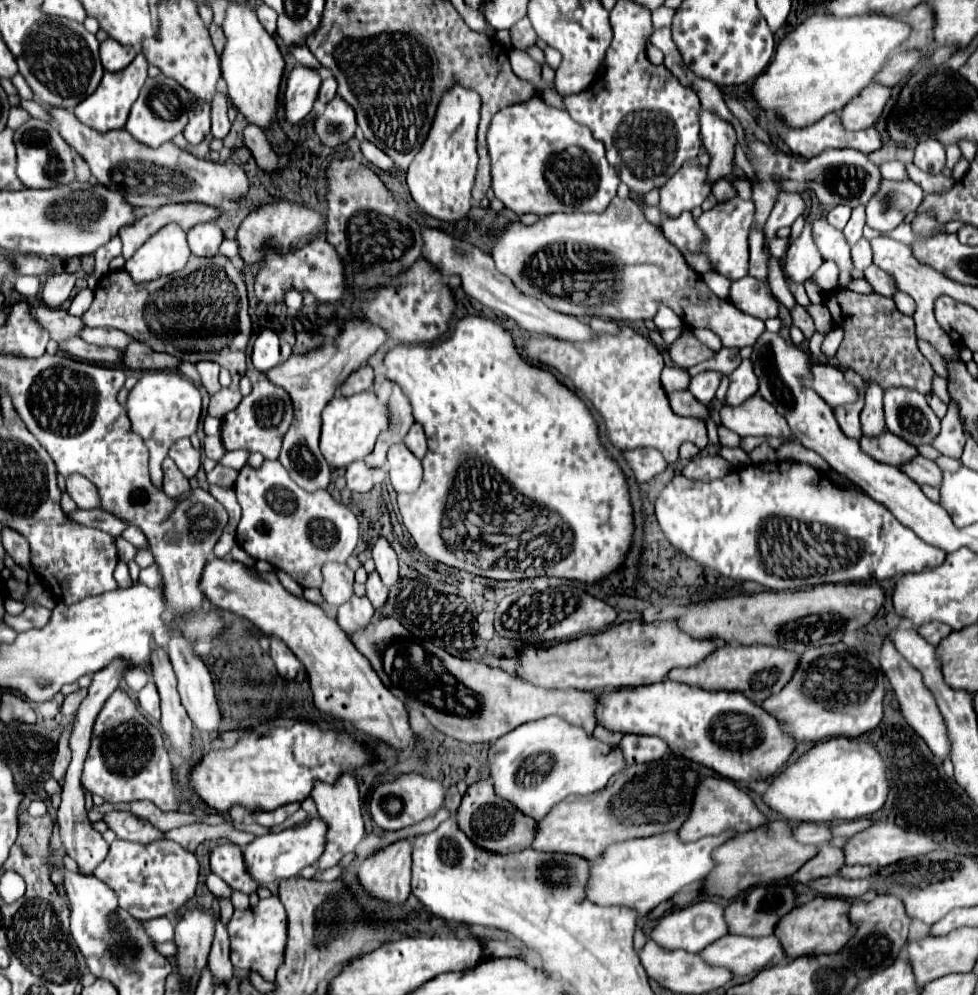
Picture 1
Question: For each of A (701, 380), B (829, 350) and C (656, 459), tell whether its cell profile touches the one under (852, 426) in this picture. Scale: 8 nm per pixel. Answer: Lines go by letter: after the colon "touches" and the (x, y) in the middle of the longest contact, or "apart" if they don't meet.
A: apart
B: apart
C: apart

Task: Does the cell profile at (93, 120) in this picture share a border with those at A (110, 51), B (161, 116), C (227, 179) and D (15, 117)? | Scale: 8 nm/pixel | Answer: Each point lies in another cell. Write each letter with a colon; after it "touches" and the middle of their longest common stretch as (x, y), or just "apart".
A: touches (123, 68)
B: touches (133, 102)
C: touches (95, 128)
D: apart

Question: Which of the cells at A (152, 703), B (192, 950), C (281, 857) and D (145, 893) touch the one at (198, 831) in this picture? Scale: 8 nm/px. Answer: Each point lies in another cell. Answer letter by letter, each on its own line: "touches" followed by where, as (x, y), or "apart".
A: apart
B: apart
C: touches (250, 842)
D: touches (180, 845)

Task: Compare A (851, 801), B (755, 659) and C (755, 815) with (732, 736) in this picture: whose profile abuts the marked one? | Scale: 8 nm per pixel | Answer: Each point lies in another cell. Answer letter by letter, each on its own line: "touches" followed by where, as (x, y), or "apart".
A: touches (779, 771)
B: touches (713, 690)
C: touches (729, 779)

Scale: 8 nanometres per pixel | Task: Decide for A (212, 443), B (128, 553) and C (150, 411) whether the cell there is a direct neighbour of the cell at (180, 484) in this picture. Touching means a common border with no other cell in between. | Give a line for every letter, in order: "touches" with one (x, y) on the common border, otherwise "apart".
A: apart
B: apart
C: touches (161, 471)

